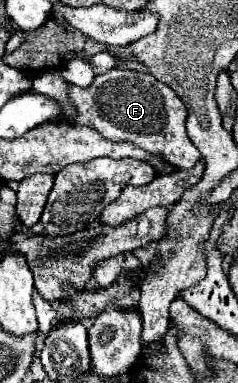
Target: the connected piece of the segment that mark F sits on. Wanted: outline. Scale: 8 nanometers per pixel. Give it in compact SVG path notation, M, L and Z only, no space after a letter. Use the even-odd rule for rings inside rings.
M113 67L103 75L95 75L93 85L87 89L69 85L69 97L79 109L75 119L67 119L69 123L93 127L109 141L129 141L149 153L161 153L179 169L191 169L201 159L199 151L187 137L185 105L153 75Z

